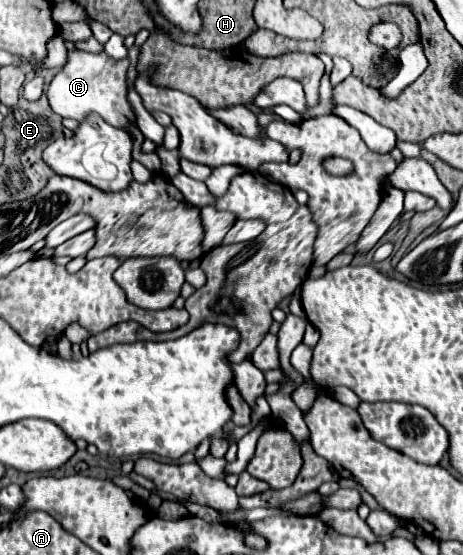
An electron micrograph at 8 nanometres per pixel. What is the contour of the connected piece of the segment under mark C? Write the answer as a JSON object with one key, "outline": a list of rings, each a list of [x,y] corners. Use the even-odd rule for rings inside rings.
{"outline":[[[70,50],[66,64],[58,70],[58,74],[52,78],[48,86],[46,96],[50,108],[62,118],[84,120],[88,112],[98,112],[114,128],[128,130],[136,126],[136,112],[132,110],[132,104],[128,100],[128,78],[126,78],[128,68],[130,58],[114,60],[106,56],[106,52],[92,54],[82,50]]]}

